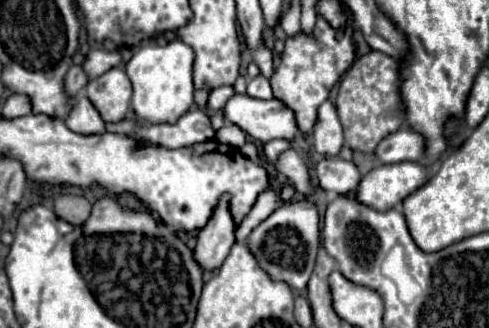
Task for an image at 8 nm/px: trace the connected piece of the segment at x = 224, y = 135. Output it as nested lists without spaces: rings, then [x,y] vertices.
[[[227,124],[227,126],[223,126],[221,130],[217,130],[215,140],[217,140],[217,142],[223,142],[223,144],[227,144],[227,146],[241,148],[241,146],[245,144],[245,132],[243,132],[241,128],[237,128],[235,124]]]

